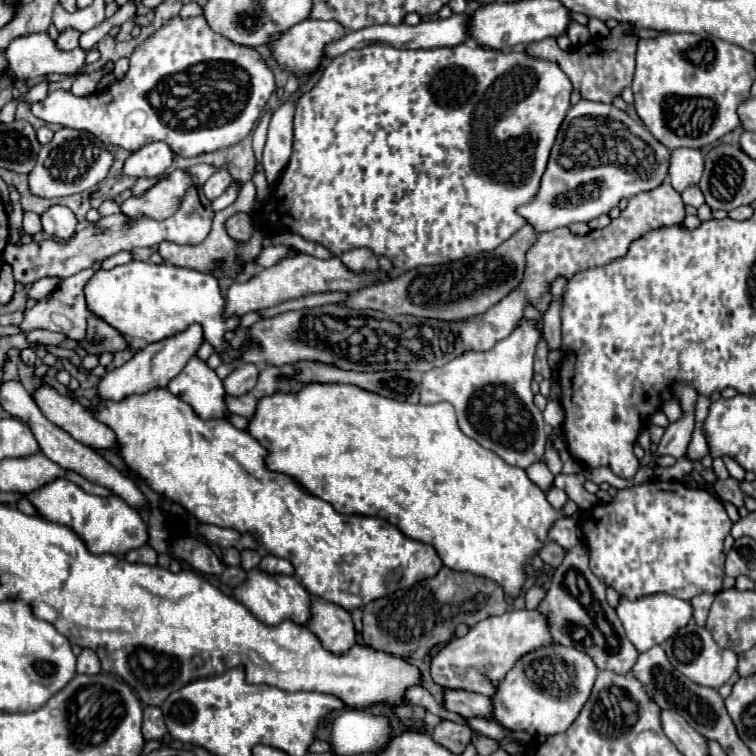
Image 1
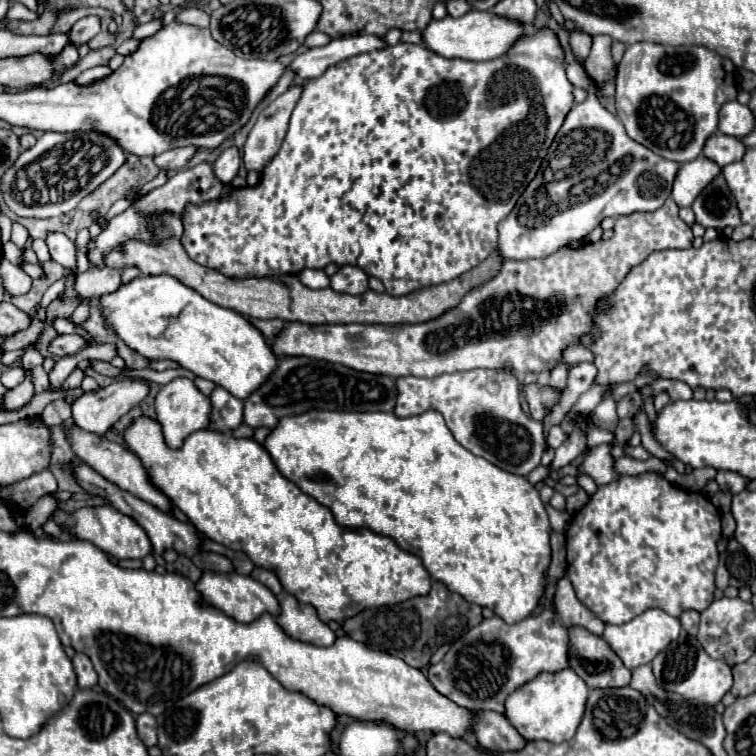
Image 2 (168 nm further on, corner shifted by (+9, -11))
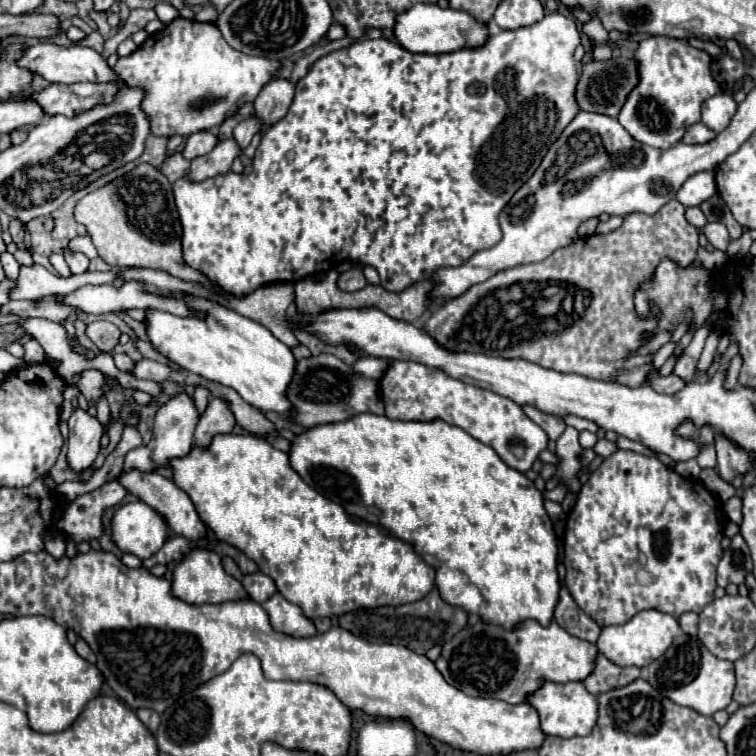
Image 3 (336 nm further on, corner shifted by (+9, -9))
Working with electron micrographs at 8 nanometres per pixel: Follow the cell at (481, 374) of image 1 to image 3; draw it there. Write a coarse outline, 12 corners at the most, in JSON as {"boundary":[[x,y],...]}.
{"boundary":[[394,360],[392,420],[440,418],[518,472],[548,446],[510,398],[440,368]]}

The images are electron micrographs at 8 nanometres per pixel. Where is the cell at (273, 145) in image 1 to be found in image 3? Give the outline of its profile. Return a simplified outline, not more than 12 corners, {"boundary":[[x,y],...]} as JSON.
{"boundary":[[274,78],[254,100],[268,128],[286,116],[294,84]]}

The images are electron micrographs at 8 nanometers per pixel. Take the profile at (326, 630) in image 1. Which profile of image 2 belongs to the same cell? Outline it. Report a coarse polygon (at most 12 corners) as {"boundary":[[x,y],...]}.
{"boundary":[[290,594],[276,622],[300,642],[332,646],[334,632]]}

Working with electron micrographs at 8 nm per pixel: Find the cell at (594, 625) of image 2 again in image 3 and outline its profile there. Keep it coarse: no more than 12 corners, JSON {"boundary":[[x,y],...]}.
{"boundary":[[560,570],[554,618],[568,634],[594,644],[600,626],[578,608]]}

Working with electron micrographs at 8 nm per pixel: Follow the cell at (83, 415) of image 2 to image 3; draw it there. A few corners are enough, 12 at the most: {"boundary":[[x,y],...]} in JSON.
{"boundary":[[80,406],[68,426],[68,464],[82,472],[96,460],[104,426]]}

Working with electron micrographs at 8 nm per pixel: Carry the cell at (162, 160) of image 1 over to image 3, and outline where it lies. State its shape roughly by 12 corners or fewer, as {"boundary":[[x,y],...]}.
{"boundary":[[212,132],[192,134],[182,148],[186,160],[208,154],[218,144]]}

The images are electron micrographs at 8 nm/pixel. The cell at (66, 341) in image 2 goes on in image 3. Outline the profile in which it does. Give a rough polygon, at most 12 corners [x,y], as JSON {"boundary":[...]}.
{"boundary":[[110,322],[88,324],[88,336],[102,352],[118,344],[120,330]]}

